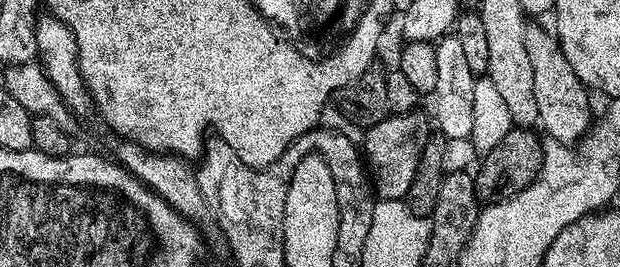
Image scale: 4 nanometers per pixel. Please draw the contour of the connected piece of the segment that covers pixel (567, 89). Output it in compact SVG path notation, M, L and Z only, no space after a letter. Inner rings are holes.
M527 23L524 30L524 46L532 65L532 90L536 93L536 110L538 111L538 124L547 137L561 144L577 145L582 137L592 128L592 115L590 116L590 96L586 85L576 78L576 70L568 66L568 58L564 58L564 50L558 44L558 37L553 31L545 32L541 23Z

